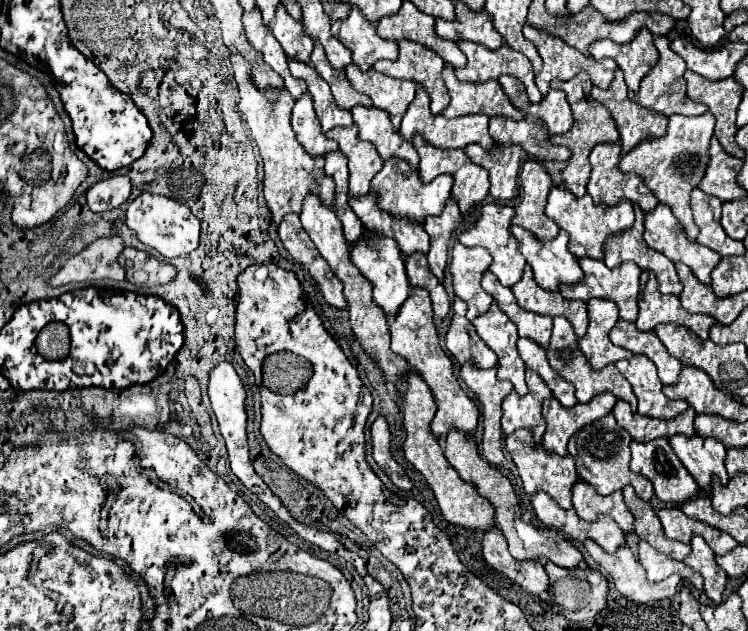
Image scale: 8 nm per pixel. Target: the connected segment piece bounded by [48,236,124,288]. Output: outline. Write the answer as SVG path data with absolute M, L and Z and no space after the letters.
M118 236L98 238L88 244L80 254L68 258L56 274L48 278L52 288L72 284L72 282L86 282L86 280L124 280L124 270L118 264L118 254L122 252L124 242Z

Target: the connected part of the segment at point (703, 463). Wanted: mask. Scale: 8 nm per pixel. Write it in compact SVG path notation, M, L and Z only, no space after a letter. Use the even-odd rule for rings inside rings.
M674 436L670 438L670 446L704 492L710 492L714 476L718 476L722 484L728 482L724 468L726 448L718 440L704 440L700 436Z

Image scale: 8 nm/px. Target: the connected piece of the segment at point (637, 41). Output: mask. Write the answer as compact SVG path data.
M642 28L630 44L614 44L610 40L598 40L596 44L590 44L588 50L594 60L612 58L624 72L624 80L628 84L628 90L632 92L638 92L640 80L658 62L658 52L654 48L652 34L646 28Z

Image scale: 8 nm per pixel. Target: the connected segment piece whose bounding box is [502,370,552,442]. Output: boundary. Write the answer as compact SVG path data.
M526 370L526 384L528 384L526 396L518 396L516 392L512 392L510 396L504 398L502 430L506 436L510 436L510 432L516 432L518 428L530 428L534 440L542 442L546 424L542 420L540 410L542 410L542 402L546 398L552 398L552 392L532 370Z

